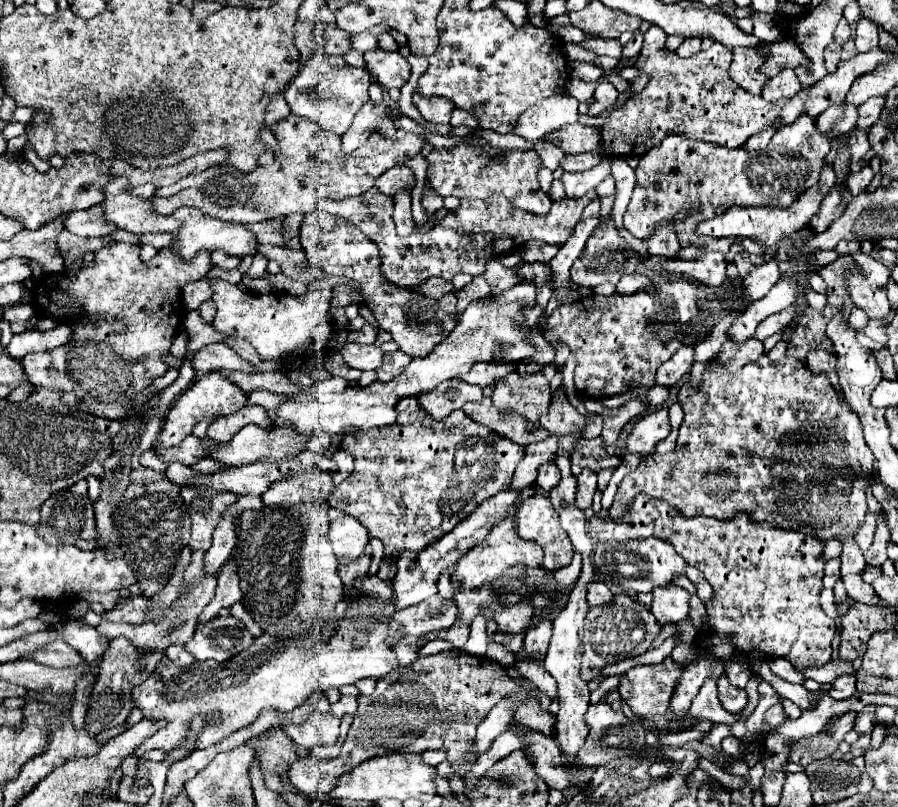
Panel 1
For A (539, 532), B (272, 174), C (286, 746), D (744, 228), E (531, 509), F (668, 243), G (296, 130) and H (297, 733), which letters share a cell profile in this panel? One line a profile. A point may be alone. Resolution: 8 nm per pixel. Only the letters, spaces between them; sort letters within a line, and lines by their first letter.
A E
B G
C
D
F
H

